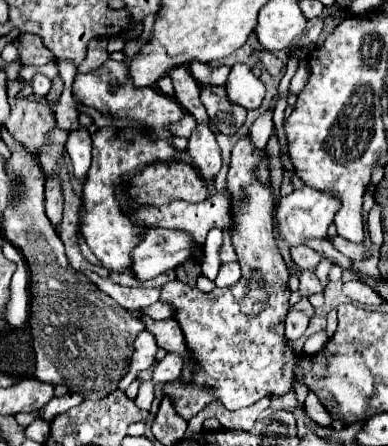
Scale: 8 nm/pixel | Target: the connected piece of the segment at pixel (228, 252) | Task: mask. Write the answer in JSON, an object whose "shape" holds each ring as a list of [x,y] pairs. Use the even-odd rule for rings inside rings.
{"shape":[[[224,230],[224,238],[222,238],[222,246],[220,246],[220,260],[222,262],[234,262],[236,260],[234,244],[232,244],[232,238],[230,238],[228,230]]]}

